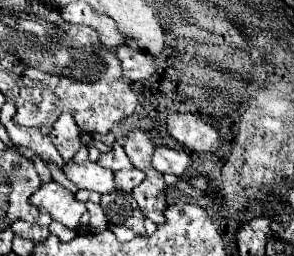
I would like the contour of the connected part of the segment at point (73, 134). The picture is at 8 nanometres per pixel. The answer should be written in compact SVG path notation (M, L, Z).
M63 113L55 125L53 131L49 133L49 139L53 141L53 145L57 147L57 151L61 153L61 157L65 161L71 161L73 155L81 149L81 133L73 121L73 117L69 113Z

